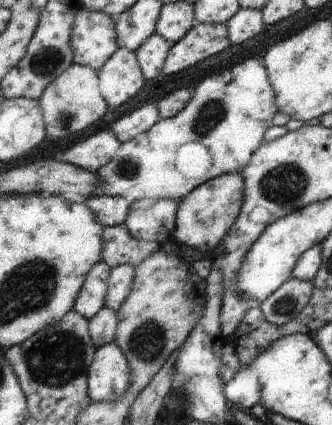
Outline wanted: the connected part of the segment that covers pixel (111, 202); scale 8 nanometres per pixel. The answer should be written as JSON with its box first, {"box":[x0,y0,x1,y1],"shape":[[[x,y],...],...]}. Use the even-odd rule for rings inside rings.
{"box":[86,196,130,228],"shape":[[[90,196],[86,205],[104,228],[125,223],[130,203],[119,196]]]}

